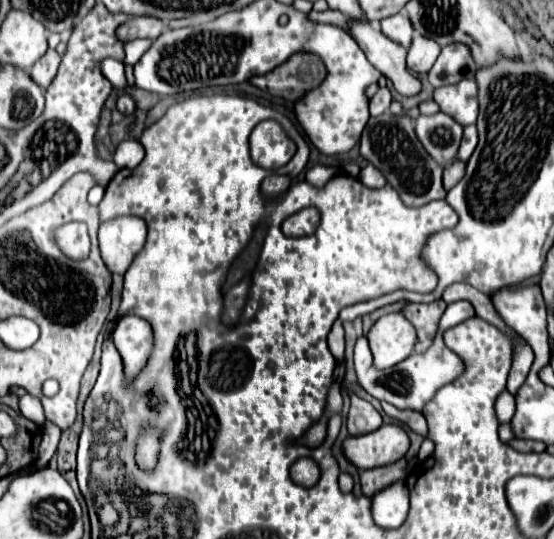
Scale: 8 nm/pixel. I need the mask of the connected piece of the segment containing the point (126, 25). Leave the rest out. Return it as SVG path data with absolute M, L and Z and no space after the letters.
M130 17L128 21L124 21L116 35L120 41L130 41L130 39L156 39L160 33L164 31L164 23L160 19L152 19L152 17Z

